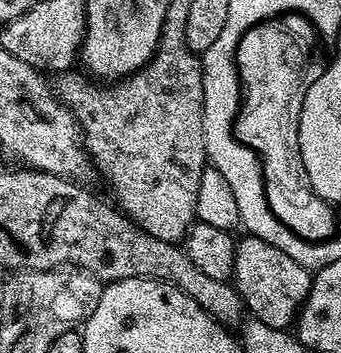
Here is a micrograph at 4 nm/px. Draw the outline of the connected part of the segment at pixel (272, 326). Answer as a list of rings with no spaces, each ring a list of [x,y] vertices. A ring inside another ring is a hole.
[[[247,233],[246,238],[238,238],[234,248],[234,276],[232,285],[242,297],[243,307],[247,311],[254,313],[254,318],[258,322],[263,322],[270,330],[286,330],[295,325],[298,313],[302,310],[302,305],[306,303],[306,297],[310,291],[312,274],[307,267],[296,264],[288,252],[280,252],[272,244],[260,240],[255,234]]]

